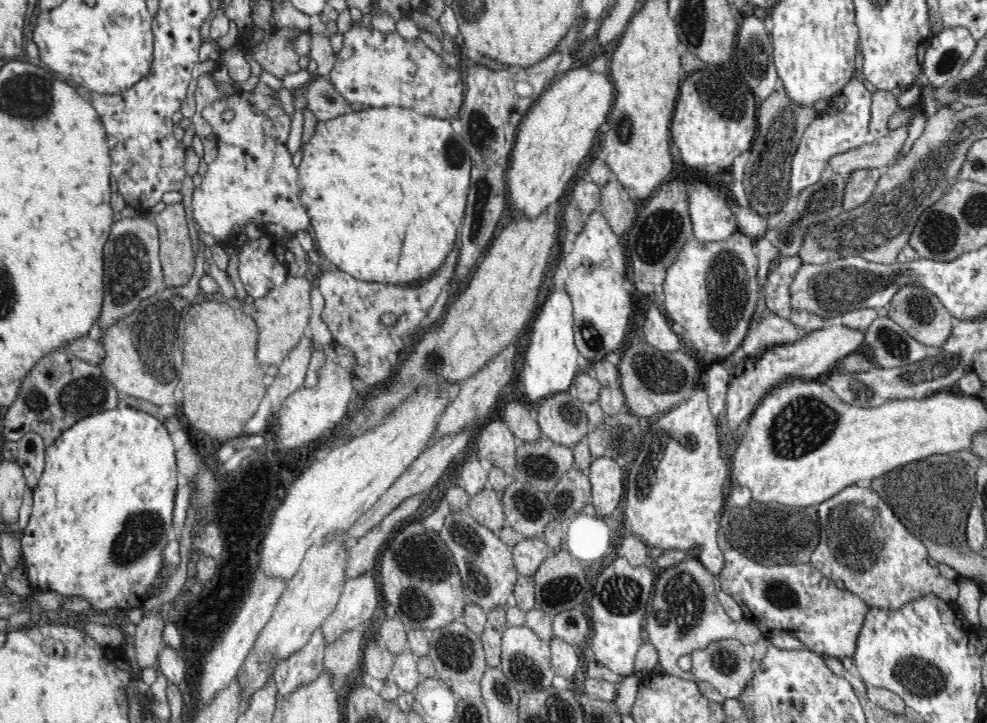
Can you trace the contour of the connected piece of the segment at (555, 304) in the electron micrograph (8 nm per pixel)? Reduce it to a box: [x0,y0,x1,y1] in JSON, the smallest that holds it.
[518,288,584,405]

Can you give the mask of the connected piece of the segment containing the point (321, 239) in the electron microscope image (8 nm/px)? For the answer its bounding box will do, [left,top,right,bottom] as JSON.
[298,106,471,287]

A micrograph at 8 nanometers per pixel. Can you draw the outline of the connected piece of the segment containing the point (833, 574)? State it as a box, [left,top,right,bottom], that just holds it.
[810,484,960,610]

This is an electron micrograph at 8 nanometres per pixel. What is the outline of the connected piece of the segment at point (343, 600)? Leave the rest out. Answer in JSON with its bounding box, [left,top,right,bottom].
[322,572,378,646]

